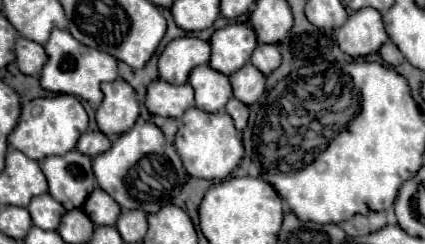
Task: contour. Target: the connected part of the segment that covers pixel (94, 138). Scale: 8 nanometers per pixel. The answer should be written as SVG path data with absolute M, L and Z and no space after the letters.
M85 132L77 140L77 150L91 156L91 158L97 156L97 154L107 152L107 148L111 148L111 142L103 132Z

